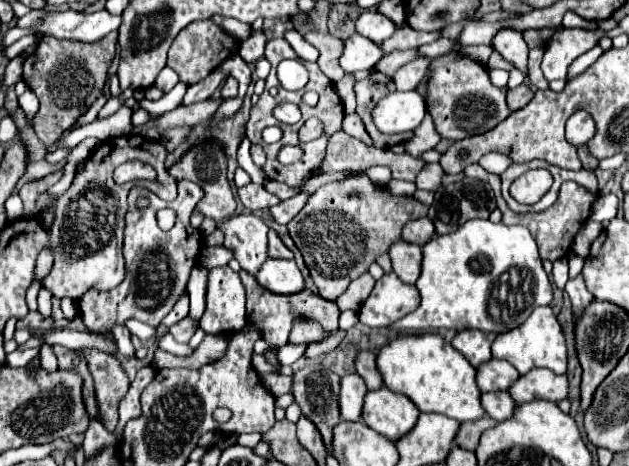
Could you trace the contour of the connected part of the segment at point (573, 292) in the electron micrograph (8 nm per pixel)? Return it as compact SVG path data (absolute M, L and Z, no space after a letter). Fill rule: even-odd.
M578 275L578 277L574 277L574 279L568 279L564 291L568 293L568 297L570 297L570 301L572 301L572 309L574 309L576 315L580 315L582 309L584 309L584 307L588 305L588 301L592 299L592 295L588 293L588 289L586 289L586 285L584 285L584 277L582 277L582 275Z

